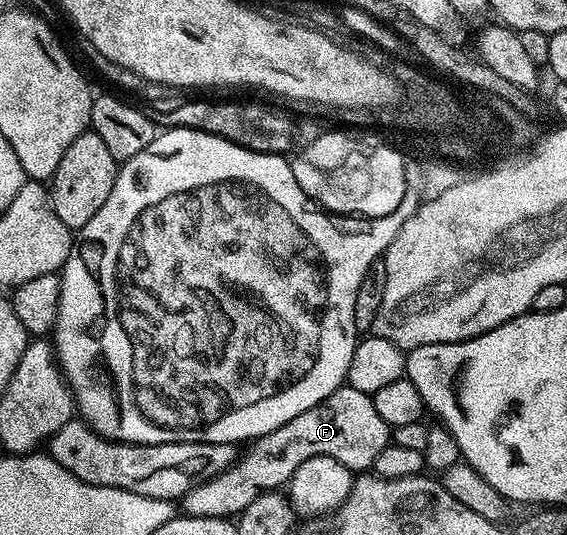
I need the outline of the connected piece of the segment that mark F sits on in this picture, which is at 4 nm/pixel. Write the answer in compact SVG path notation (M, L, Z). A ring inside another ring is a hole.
M340 385L333 395L317 403L317 407L301 411L297 419L289 419L289 423L277 427L277 431L254 438L244 448L248 449L244 453L242 450L237 459L216 477L192 487L181 499L182 512L189 517L234 518L262 493L282 490L305 459L328 457L337 459L337 463L352 471L370 470L377 455L381 455L393 437L385 419L377 415L377 407L373 407L371 398L372 394L357 391L352 385Z

